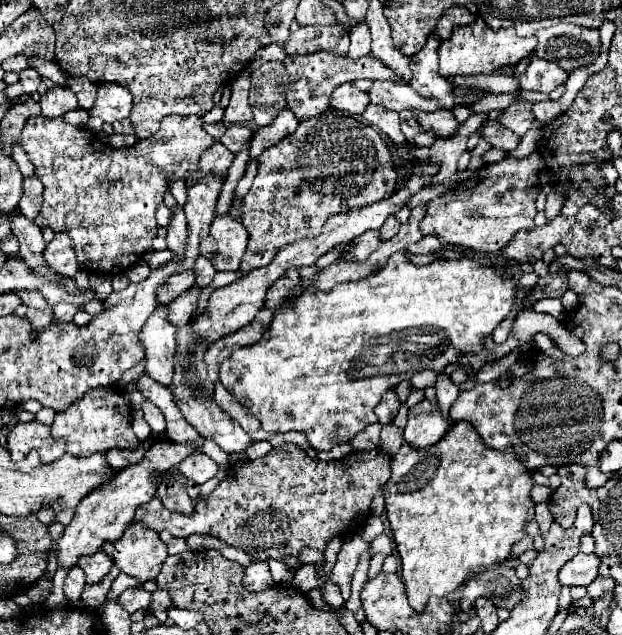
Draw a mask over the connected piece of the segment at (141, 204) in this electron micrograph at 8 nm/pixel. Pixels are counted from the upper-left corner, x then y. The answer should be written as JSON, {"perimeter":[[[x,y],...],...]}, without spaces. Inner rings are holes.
{"perimeter":[[[40,114],[26,122],[20,144],[36,168],[36,178],[44,184],[42,210],[34,222],[40,228],[50,226],[54,232],[66,232],[72,240],[78,264],[84,270],[112,278],[116,274],[124,274],[136,264],[136,260],[140,262],[144,252],[152,246],[156,236],[154,212],[162,204],[168,180],[172,176],[184,178],[188,170],[196,170],[202,152],[212,146],[212,136],[204,132],[202,120],[196,116],[166,116],[152,138],[140,140],[130,148],[114,148],[100,142],[94,132],[84,126],[64,124],[60,118],[50,120]]]}

